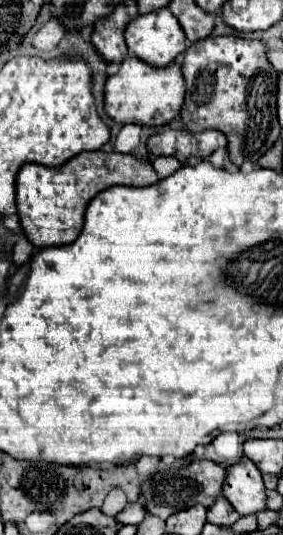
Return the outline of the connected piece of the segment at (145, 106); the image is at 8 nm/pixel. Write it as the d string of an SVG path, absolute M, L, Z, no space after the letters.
M126 57L120 63L118 73L108 77L106 81L104 103L106 113L118 123L124 125L138 123L158 127L170 123L180 113L184 95L186 95L186 81L180 63L170 63L166 67L152 67L148 63L142 63L138 57Z

